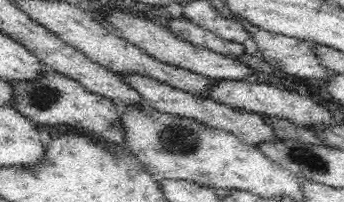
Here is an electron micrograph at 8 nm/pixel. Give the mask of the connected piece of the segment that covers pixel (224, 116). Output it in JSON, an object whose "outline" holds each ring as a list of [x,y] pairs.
{"outline":[[[120,73],[119,77],[130,87],[133,88],[142,101],[148,104],[148,108],[158,112],[164,112],[173,116],[198,120],[206,124],[209,128],[222,130],[230,135],[238,137],[238,140],[256,146],[262,141],[277,141],[278,136],[274,129],[266,124],[260,114],[242,111],[238,108],[231,108],[226,104],[218,103],[210,98],[193,96],[190,92],[184,92],[182,89],[174,88],[158,80],[140,74]]]}

